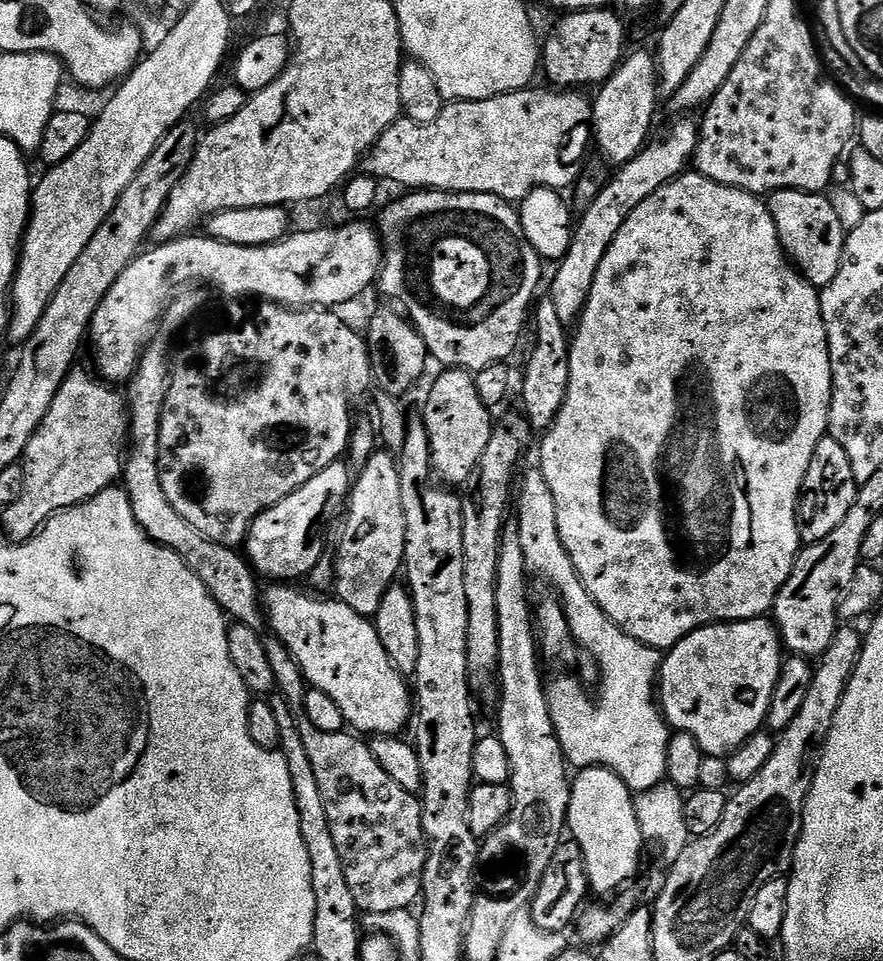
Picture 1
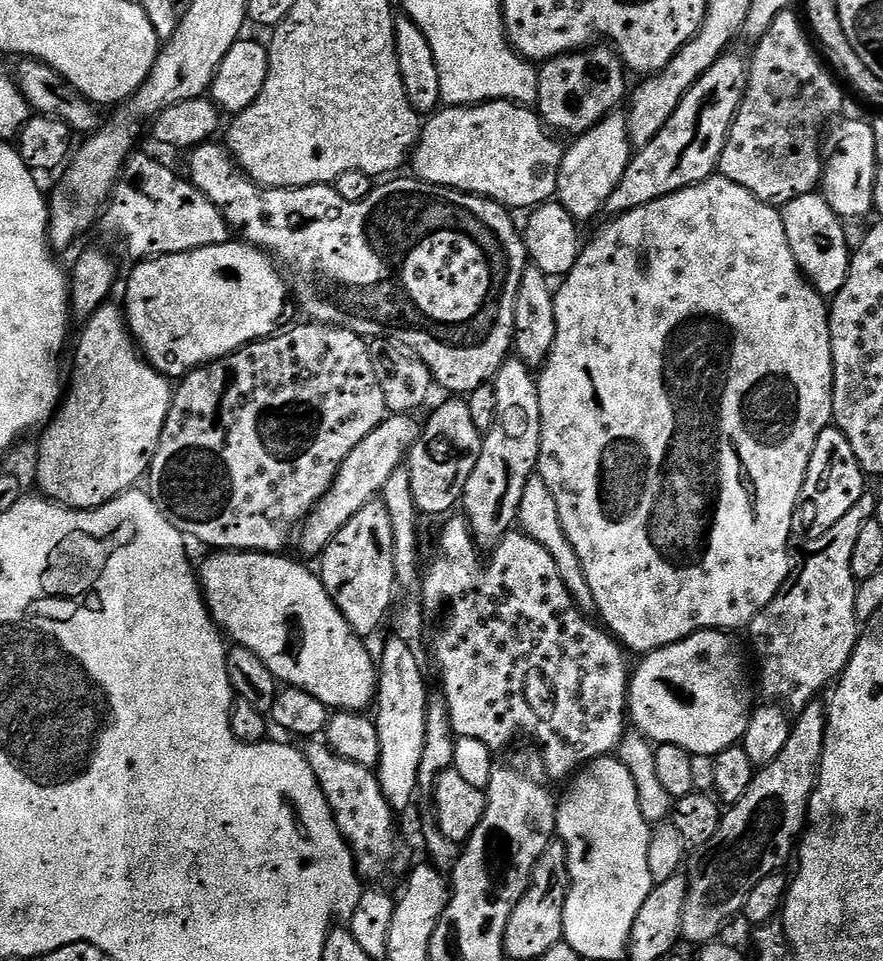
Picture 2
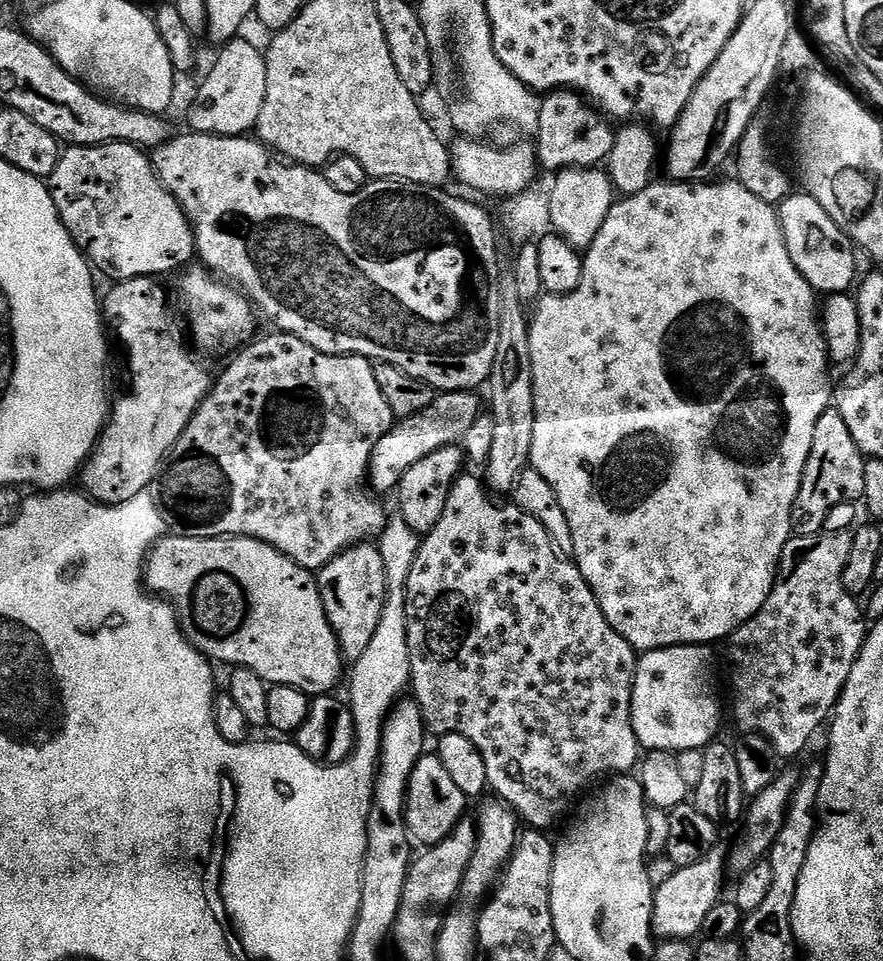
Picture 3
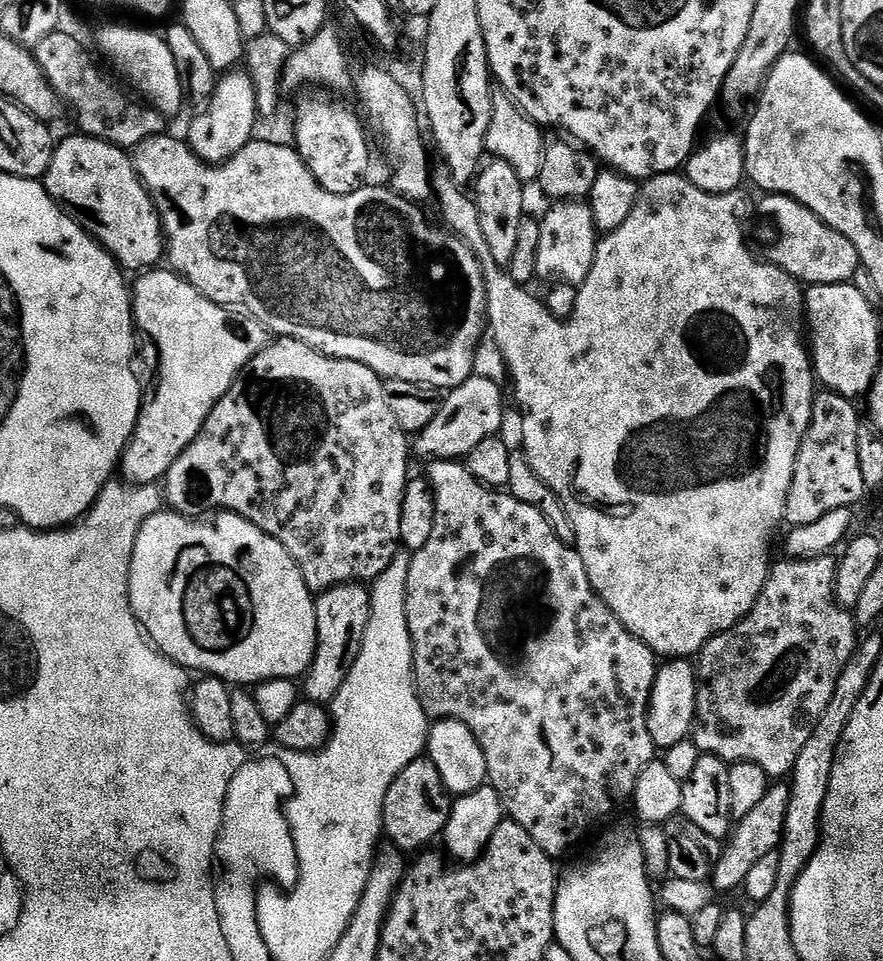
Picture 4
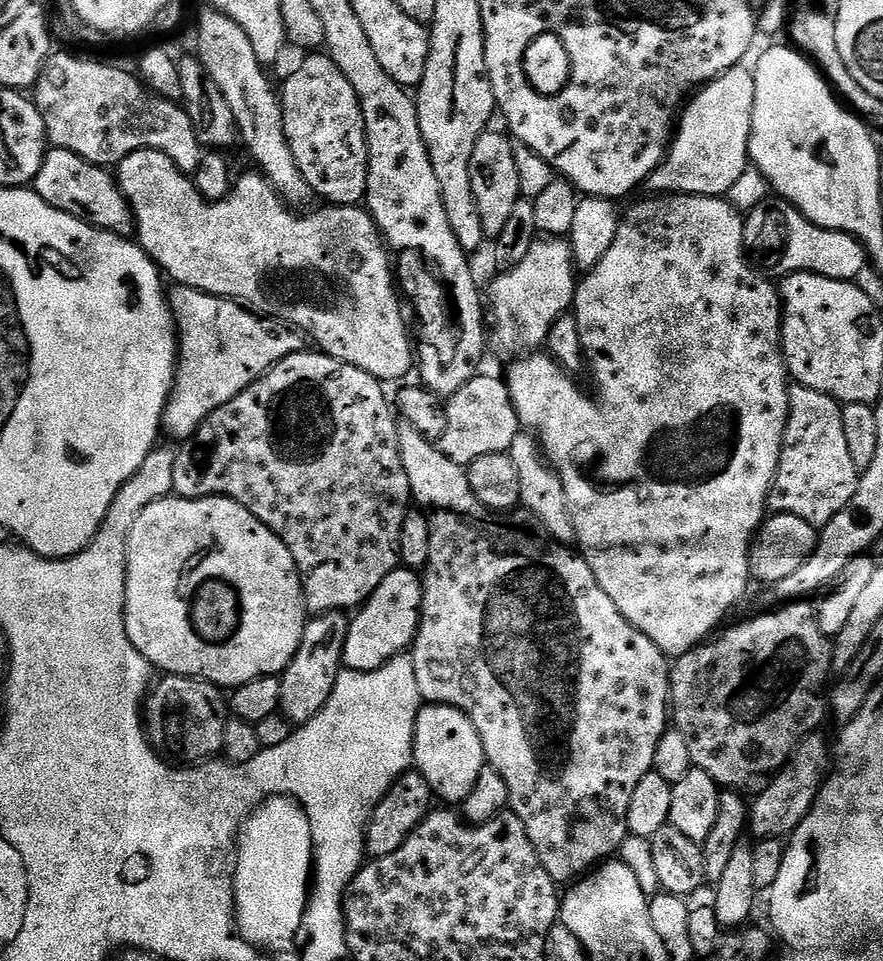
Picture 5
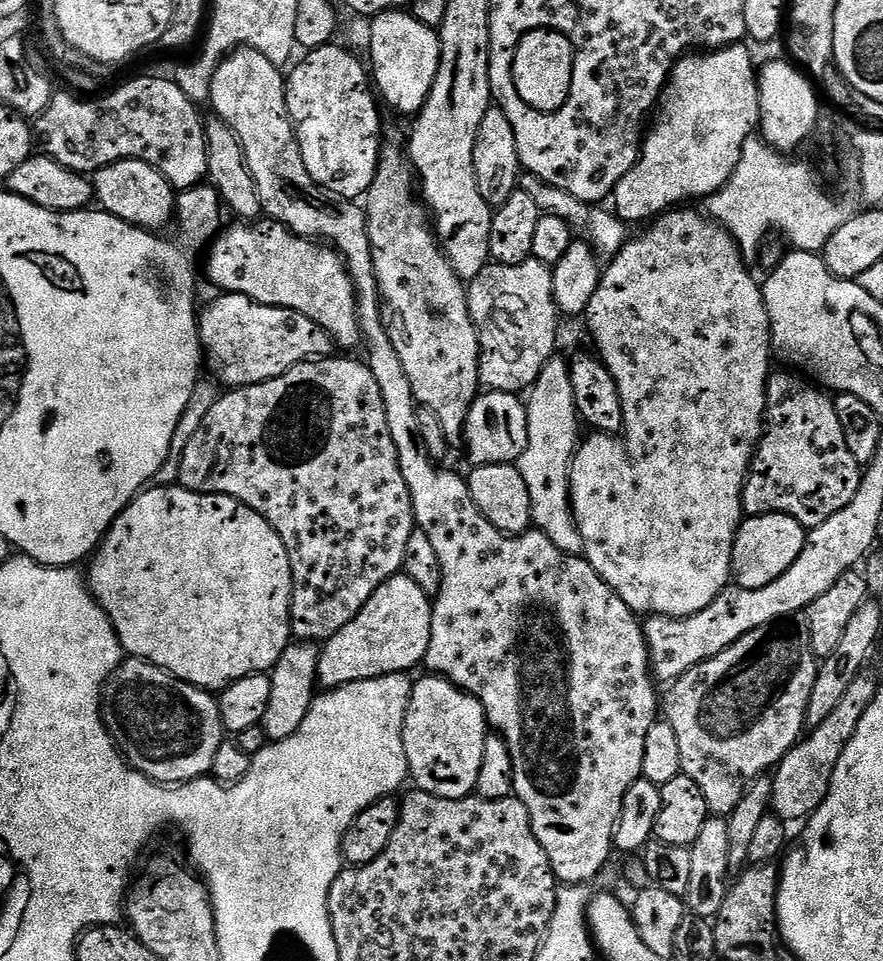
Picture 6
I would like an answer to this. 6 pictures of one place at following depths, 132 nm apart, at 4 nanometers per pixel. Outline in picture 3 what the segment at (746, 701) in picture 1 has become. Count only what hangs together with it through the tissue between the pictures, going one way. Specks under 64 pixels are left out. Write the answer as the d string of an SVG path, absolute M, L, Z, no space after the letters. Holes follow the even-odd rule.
M683 644L673 648L659 648L653 652L645 652L637 659L636 677L632 687L632 721L634 722L634 734L638 738L641 749L653 752L670 752L679 754L686 750L698 750L707 748L709 744L717 739L716 731L720 728L720 700L716 697L716 692L712 689L712 651L708 646L699 644Z

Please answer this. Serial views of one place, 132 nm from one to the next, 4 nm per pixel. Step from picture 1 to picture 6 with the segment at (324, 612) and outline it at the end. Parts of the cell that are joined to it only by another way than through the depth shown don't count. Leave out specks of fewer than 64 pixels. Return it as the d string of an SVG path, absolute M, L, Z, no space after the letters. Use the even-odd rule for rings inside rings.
M152 486L140 493L127 508L123 514L114 521L112 527L109 528L107 534L104 535L100 542L99 548L96 549L91 557L90 563L86 568L86 583L92 591L92 596L102 606L102 610L110 618L110 622L114 626L114 630L120 639L120 647L129 657L137 660L148 660L154 666L164 669L172 676L177 676L180 680L185 680L188 684L194 685L196 688L206 688L209 690L223 690L229 688L234 682L238 682L247 676L258 676L261 674L271 673L273 666L278 662L278 658L282 658L282 654L288 648L290 641L293 639L292 634L292 571L290 570L290 558L286 554L286 546L282 546L282 538L278 538L278 534L270 526L270 522L266 522L266 518L262 518L254 510L250 510L242 502L238 502L229 496L205 496L202 492L191 492L179 486Z

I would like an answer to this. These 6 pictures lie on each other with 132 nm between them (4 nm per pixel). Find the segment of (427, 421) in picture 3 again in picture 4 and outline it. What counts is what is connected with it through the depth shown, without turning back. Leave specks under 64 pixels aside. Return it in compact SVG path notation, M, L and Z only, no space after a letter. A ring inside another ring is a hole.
M473 374L443 397L438 414L434 414L430 424L422 431L415 433L414 452L415 455L417 452L420 456L428 456L429 461L456 462L467 458L478 442L497 435L503 424L504 396L499 386L488 376Z

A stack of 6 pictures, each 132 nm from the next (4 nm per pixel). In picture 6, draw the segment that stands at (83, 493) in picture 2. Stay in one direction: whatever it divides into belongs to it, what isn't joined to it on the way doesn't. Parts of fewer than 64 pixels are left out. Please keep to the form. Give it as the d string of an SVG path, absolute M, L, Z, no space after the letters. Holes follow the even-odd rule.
M237 292L217 295L217 300L198 316L200 326L200 346L206 357L206 364L212 367L211 375L225 389L245 388L251 384L261 384L270 378L286 374L296 364L305 364L307 360L327 360L333 355L334 341L328 333L313 324L306 314L286 310L278 306L266 306L254 302Z

